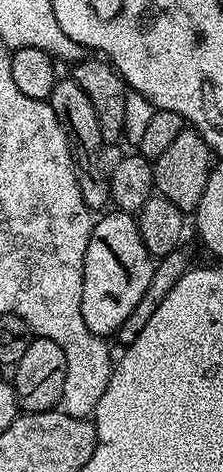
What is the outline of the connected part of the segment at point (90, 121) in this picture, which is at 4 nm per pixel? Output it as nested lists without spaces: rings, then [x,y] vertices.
[[[61,77],[51,89],[47,101],[51,109],[55,109],[55,117],[59,117],[63,129],[69,134],[69,146],[73,149],[75,177],[79,181],[79,193],[83,193],[83,201],[94,213],[108,208],[111,203],[109,177],[98,163],[103,144],[99,133],[99,121],[95,117],[95,105],[91,105],[91,97],[87,97],[87,93],[79,89],[79,85],[72,77]]]

